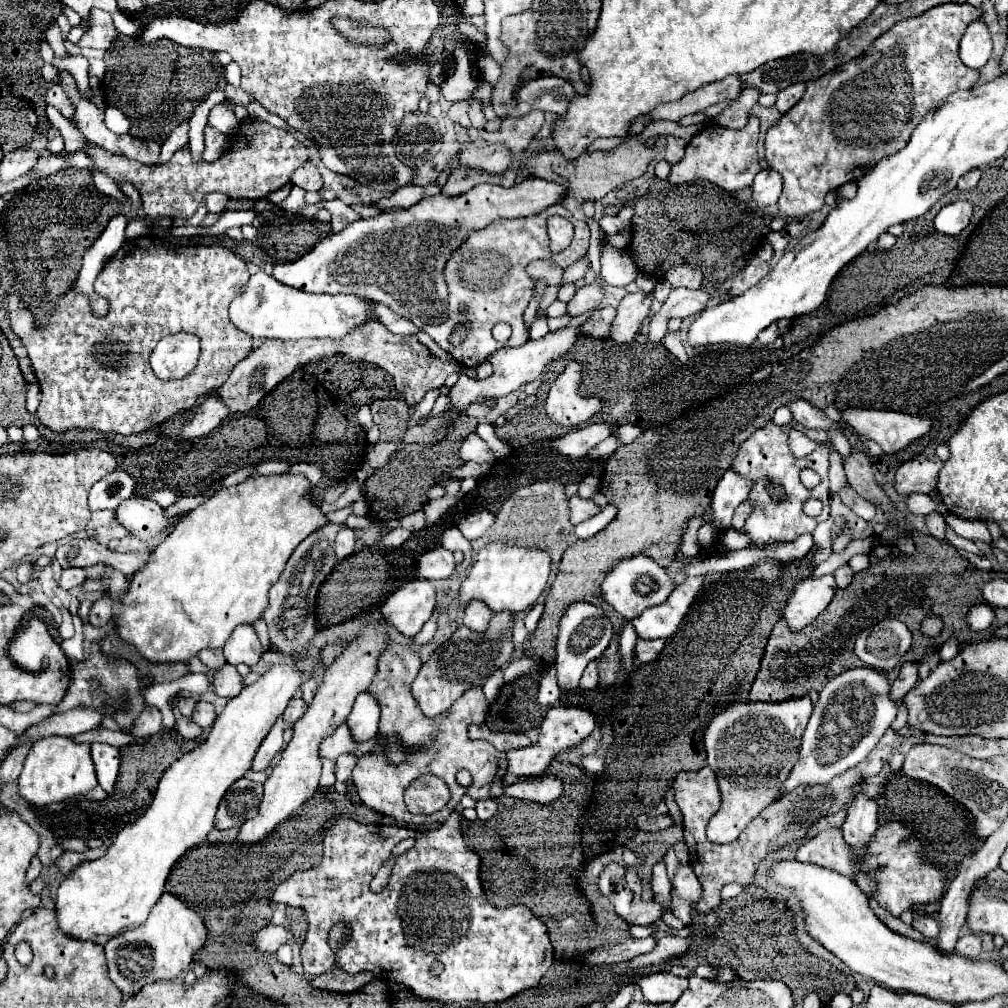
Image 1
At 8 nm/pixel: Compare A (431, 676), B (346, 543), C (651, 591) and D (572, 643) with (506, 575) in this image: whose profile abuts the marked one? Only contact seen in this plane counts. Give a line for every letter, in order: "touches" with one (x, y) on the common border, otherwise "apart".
A: touches (505, 611)
B: apart
C: apart
D: apart

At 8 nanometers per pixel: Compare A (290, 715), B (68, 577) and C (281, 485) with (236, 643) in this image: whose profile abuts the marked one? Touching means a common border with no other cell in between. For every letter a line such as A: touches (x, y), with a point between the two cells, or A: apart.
A: apart
B: apart
C: touches (233, 631)

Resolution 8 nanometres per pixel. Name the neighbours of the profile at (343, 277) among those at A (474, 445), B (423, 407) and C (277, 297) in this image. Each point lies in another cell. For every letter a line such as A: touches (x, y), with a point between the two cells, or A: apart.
A: apart
B: apart
C: touches (348, 293)

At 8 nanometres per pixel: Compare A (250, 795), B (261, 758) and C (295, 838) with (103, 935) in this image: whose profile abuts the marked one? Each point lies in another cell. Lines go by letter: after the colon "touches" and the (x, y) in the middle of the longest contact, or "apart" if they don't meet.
A: touches (222, 797)
B: touches (262, 741)
C: touches (178, 859)

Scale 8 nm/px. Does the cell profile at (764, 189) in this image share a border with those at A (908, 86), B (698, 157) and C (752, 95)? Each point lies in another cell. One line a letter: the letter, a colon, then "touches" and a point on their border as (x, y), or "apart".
A: touches (782, 181)
B: touches (754, 178)
C: apart

